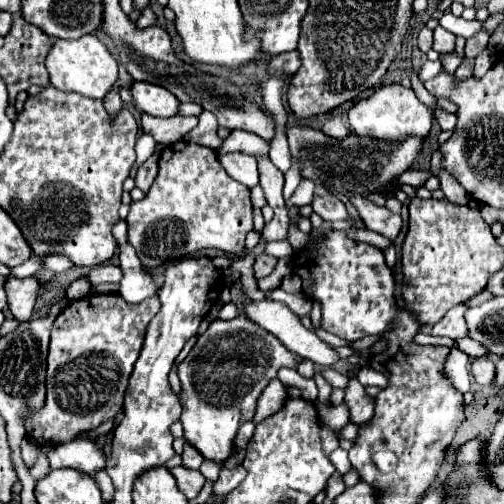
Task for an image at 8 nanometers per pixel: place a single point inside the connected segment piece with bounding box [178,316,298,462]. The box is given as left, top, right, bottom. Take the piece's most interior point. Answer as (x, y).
(222, 377)

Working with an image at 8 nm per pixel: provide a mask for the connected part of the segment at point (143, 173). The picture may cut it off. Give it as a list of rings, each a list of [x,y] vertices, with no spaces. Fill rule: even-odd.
[[[152,154],[146,162],[142,162],[142,164],[138,166],[136,176],[134,176],[136,186],[138,186],[140,190],[148,192],[148,188],[152,186],[152,180],[156,178],[156,174],[158,174],[158,156]]]

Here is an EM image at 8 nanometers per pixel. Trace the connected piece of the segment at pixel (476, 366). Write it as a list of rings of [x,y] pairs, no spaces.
[[[488,356],[476,358],[474,364],[472,364],[472,368],[470,368],[470,372],[472,372],[474,380],[476,380],[480,386],[488,386],[488,384],[492,384],[494,378],[496,378],[494,362],[492,362],[492,358],[488,358]]]

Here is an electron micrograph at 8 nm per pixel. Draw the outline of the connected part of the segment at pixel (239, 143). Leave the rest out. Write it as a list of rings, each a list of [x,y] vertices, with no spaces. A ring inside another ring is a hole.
[[[232,130],[228,134],[228,138],[224,138],[218,148],[220,154],[244,152],[250,156],[268,156],[268,150],[270,150],[268,140],[256,136],[254,132],[246,132],[246,130]]]

